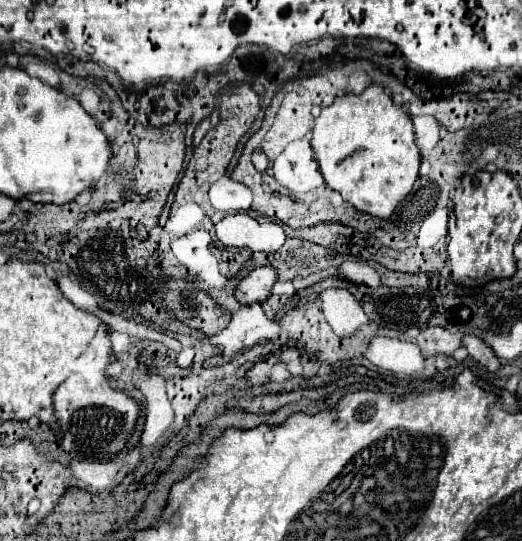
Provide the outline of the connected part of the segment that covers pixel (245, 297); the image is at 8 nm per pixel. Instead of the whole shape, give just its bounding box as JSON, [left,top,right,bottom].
[234,267,276,305]

